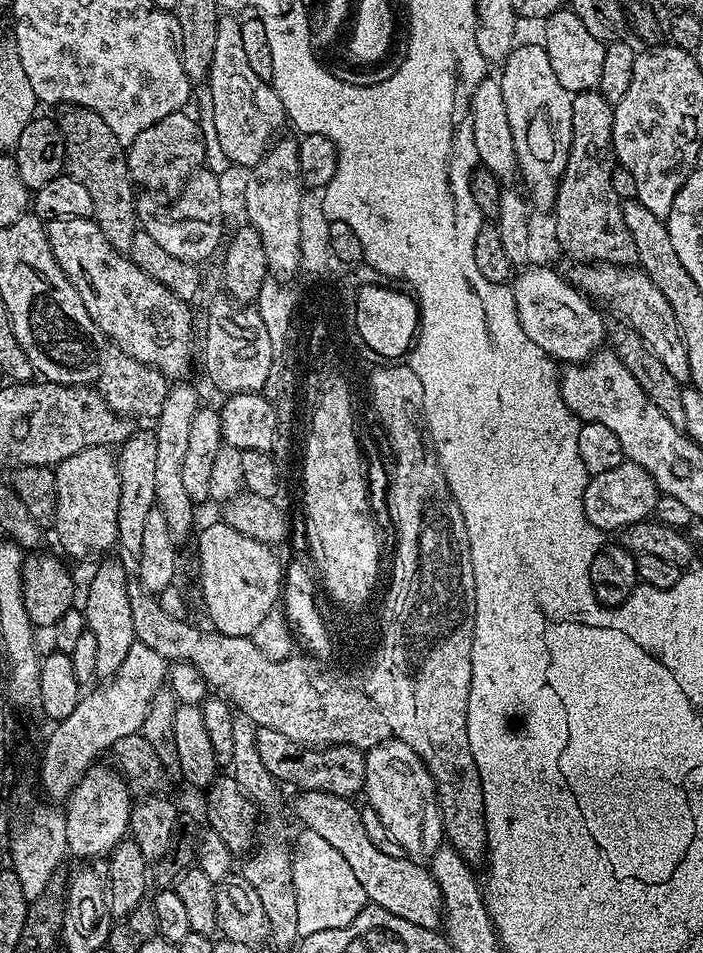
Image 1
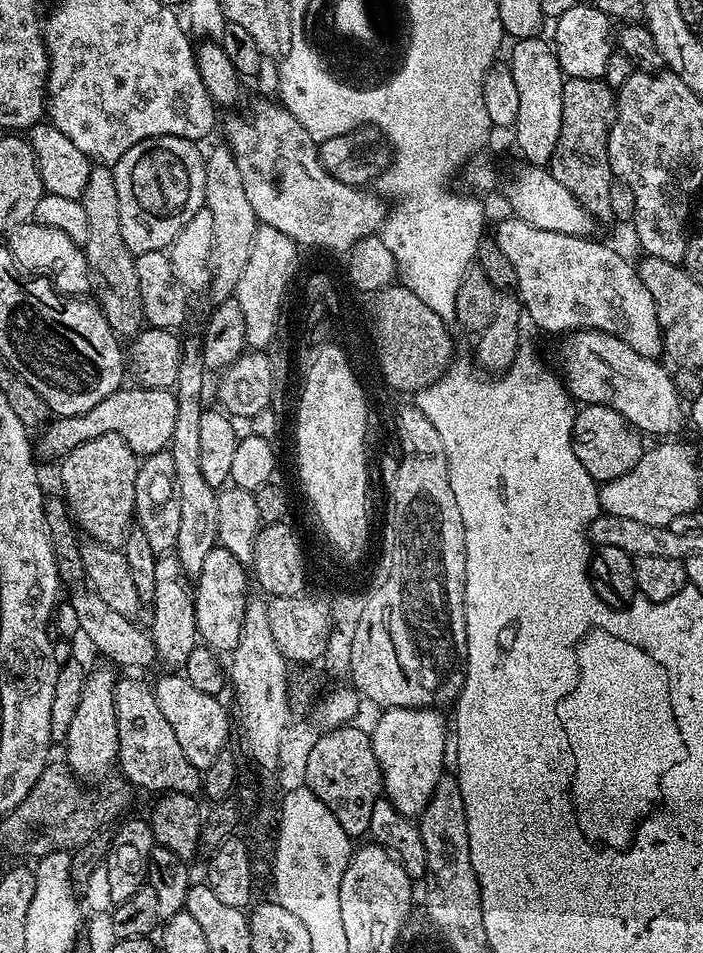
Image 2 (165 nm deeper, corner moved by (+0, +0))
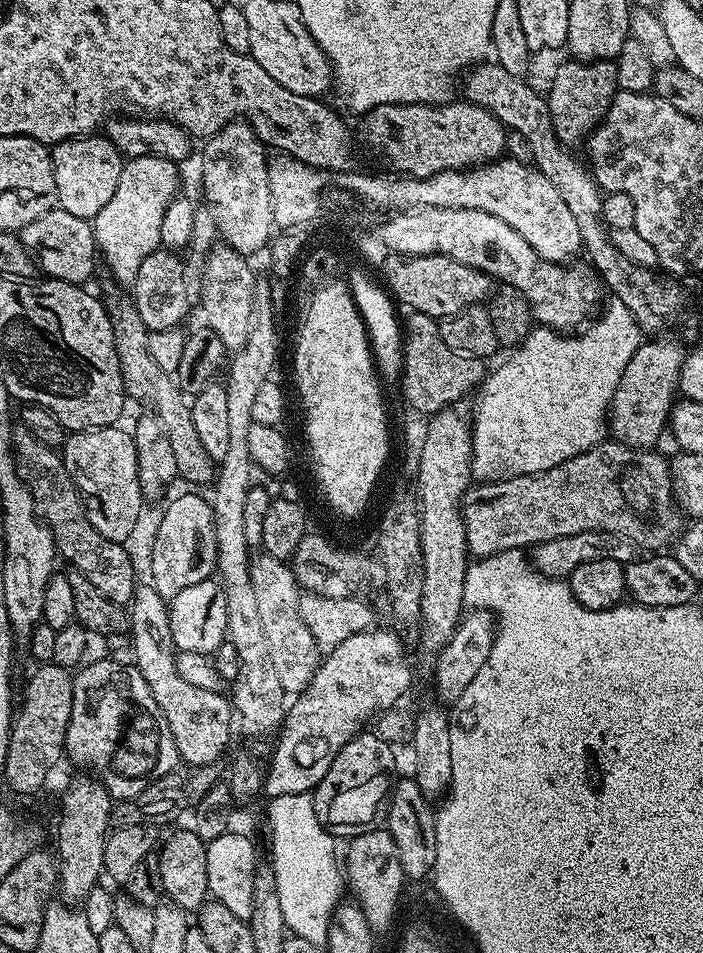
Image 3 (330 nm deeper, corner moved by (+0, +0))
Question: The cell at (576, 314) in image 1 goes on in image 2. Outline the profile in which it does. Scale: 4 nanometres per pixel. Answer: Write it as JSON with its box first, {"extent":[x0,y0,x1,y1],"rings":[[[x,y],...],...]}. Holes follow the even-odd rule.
{"extent":[562,331,686,438],"rings":[[[573,331],[567,337],[564,344],[564,376],[562,382],[568,390],[568,395],[573,401],[581,405],[597,404],[613,408],[622,418],[626,418],[628,423],[641,434],[649,432],[656,438],[664,438],[667,432],[676,432],[683,424],[686,424],[686,408],[680,405],[682,392],[672,381],[672,376],[663,368],[659,359],[643,357],[632,350],[624,341],[612,337],[608,333],[596,331]]]}

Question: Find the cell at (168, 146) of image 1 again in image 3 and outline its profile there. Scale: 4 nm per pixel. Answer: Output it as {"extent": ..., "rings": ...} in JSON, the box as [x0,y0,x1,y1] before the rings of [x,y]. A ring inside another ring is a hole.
{"extent":[92,156,180,286],"rings":[[[134,156],[124,161],[122,178],[118,178],[118,190],[114,190],[110,202],[98,210],[95,221],[92,224],[92,232],[96,236],[96,247],[99,259],[108,267],[108,272],[124,286],[130,286],[136,281],[138,266],[146,262],[146,258],[151,252],[157,251],[161,247],[162,238],[162,218],[166,218],[166,210],[170,202],[176,199],[180,184],[180,176],[176,173],[177,165],[166,158],[157,156]]]}

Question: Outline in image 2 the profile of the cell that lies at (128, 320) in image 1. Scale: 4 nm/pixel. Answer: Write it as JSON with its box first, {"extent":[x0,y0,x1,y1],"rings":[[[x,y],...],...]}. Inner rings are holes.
{"extent":[6,222,90,298],"rings":[[[35,222],[20,224],[13,232],[7,233],[6,247],[12,251],[16,263],[25,273],[51,280],[52,287],[65,297],[80,298],[85,295],[87,288],[89,291],[90,273],[84,249],[62,234],[62,230],[54,230],[54,226],[42,226]]]}

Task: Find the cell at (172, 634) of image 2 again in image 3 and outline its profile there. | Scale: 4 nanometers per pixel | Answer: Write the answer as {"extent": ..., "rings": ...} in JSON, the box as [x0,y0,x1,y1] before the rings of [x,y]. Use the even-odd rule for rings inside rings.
{"extent":[148,494,217,602],"rings":[[[182,494],[166,508],[152,540],[152,557],[148,560],[150,583],[158,595],[171,602],[186,586],[198,586],[198,582],[209,579],[217,571],[214,514],[211,503],[198,494]]]}

